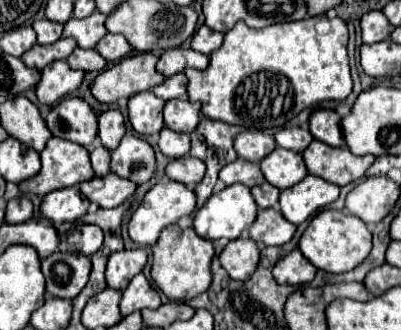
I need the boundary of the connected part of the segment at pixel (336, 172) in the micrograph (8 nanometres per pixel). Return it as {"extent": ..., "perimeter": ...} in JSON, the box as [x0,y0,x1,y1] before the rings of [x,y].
{"extent":[303,141,375,187],"perimeter":[[[313,141],[303,151],[303,159],[311,175],[317,175],[339,187],[363,179],[367,167],[371,167],[375,161],[373,155],[357,157],[347,147],[331,147],[321,141]]]}

